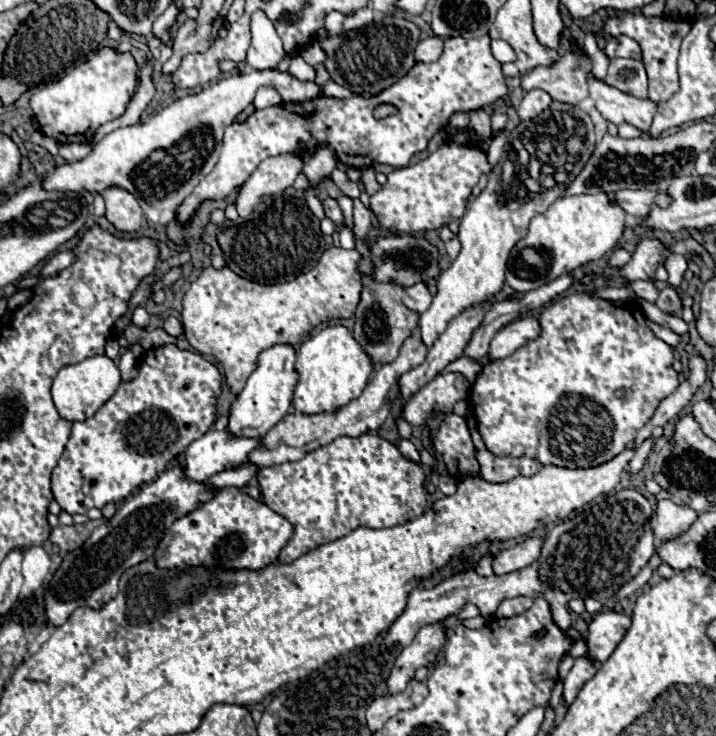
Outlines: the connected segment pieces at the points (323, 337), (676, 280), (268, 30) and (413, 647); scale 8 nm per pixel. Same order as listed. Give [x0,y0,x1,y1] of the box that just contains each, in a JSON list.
[[292,325,374,415],[664,253,688,287],[246,11,286,69],[386,623,444,695]]

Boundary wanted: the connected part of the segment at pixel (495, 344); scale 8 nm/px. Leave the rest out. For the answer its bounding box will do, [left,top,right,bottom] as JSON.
[488,315,540,361]

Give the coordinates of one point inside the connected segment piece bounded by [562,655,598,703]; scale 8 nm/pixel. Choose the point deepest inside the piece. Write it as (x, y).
(584, 668)

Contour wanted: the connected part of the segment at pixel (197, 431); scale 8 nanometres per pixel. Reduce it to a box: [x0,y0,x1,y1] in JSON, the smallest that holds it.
[52,345,222,515]

